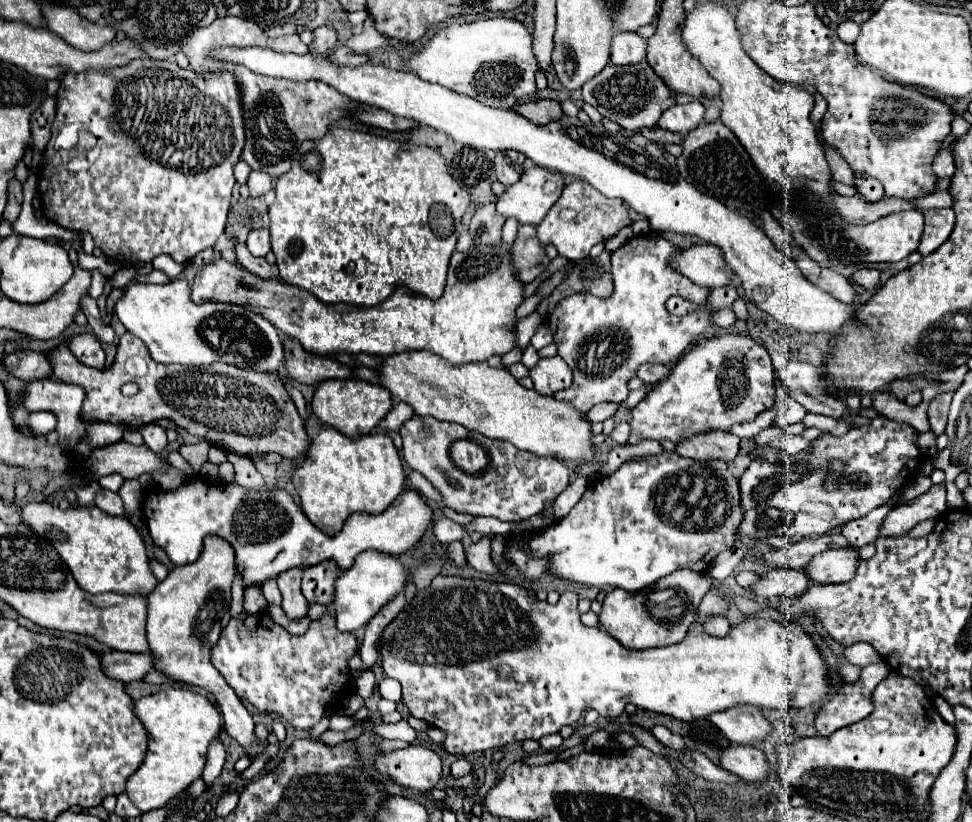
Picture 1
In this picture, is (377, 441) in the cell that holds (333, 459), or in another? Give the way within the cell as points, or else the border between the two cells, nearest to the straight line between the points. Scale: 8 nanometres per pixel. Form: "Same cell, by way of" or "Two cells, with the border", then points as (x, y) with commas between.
Same cell, by way of (342, 467), (377, 476)

